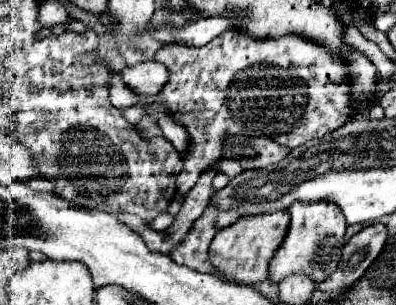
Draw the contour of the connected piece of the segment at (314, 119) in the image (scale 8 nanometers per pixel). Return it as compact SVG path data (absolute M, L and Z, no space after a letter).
M230 27L204 47L184 47L184 45L164 45L154 59L168 69L168 83L158 91L164 111L180 123L190 135L190 147L182 155L182 171L178 179L178 191L188 193L198 177L222 159L222 143L226 135L260 135L270 137L290 149L304 145L310 139L320 139L322 135L342 127L352 109L350 87L346 79L346 69L338 55L298 37L284 35L276 39L252 39L250 35Z

